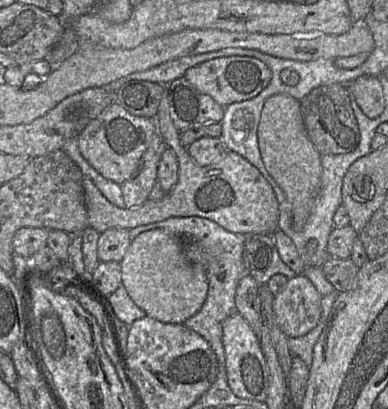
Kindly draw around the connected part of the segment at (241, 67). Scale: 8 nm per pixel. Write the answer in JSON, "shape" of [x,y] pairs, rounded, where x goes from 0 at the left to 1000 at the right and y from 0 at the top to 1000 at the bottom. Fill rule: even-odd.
{"shape":[[[593,137],[554,142],[487,166],[474,191],[515,227],[539,232],[562,254],[582,262],[668,232],[701,193],[701,176],[675,149],[652,139]]]}

